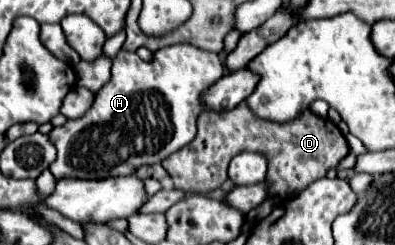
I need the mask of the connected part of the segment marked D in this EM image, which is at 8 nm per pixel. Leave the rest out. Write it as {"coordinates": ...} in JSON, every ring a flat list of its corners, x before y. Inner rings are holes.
{"coordinates":[[245,104,231,112,203,112,197,118,199,132,191,144,165,158,161,164,175,182,175,188,187,194,207,194,227,180,229,160,239,152,257,152,267,158,267,182,271,184,271,198,291,200,307,184,327,176,349,154,349,144,341,130,327,118,315,116,311,110,303,112,291,124,271,124,255,120]]}

